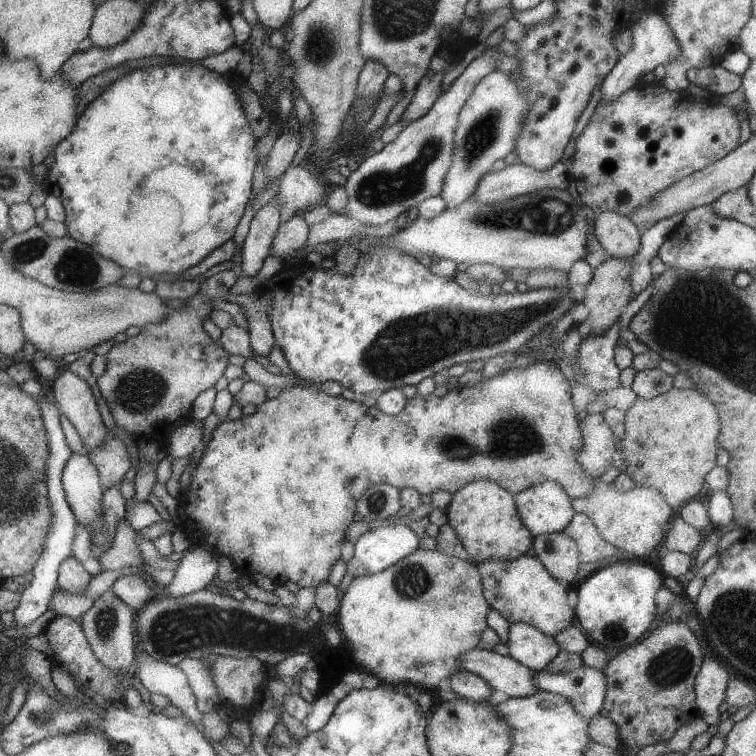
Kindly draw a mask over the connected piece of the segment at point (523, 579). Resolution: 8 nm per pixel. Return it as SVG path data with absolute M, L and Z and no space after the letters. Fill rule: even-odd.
M522 555L515 560L499 560L494 556L476 565L478 572L481 572L486 600L510 624L525 622L554 637L574 622L574 610L568 604L564 586L550 576L545 564L537 556Z

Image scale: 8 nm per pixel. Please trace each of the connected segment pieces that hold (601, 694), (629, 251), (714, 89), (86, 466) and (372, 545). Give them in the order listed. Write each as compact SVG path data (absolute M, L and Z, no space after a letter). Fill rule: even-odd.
M588 666L573 670L548 672L548 668L534 674L538 690L556 692L574 704L574 710L582 718L598 714L606 696L607 680L603 671Z
M614 210L595 216L595 236L611 258L628 260L638 253L642 230L631 217Z
M719 63L704 68L690 68L686 72L686 78L691 83L709 91L714 96L730 94L738 90L744 82L744 76L738 73L728 72Z
M71 453L62 472L62 486L76 524L82 525L90 538L102 530L102 497L99 472L86 454Z
M403 523L372 528L354 545L347 572L354 577L376 574L416 551L419 541L416 533Z

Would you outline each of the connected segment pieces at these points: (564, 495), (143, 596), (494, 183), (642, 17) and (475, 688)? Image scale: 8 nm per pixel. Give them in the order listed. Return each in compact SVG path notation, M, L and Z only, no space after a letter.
M554 481L535 484L516 495L522 522L534 536L563 532L576 514L572 497Z
M128 574L128 576L120 576L111 586L114 594L129 605L134 610L142 610L151 600L150 586L146 584L147 577L145 575Z
M561 161L542 171L524 163L510 164L500 171L486 172L473 197L478 204L494 204L516 196L526 196L528 192L542 188L564 190L572 189L572 186L570 173Z
M642 10L629 30L632 36L632 46L626 54L622 55L617 66L610 71L610 74L602 82L601 98L598 106L604 106L604 104L616 100L618 96L622 96L632 86L641 84L642 76L646 73L652 72L656 66L665 66L680 54L680 44L674 38L674 32L670 30L660 11Z
M458 670L450 681L447 683L457 695L464 696L466 700L472 700L472 702L489 702L495 698L498 698L497 693L493 688L477 674L473 672Z

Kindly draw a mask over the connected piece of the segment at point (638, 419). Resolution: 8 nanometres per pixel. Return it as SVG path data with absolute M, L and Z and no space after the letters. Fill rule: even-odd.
M672 387L660 396L645 399L637 397L636 402L627 410L625 416L624 438L618 455L621 456L621 472L628 474L638 488L646 487L667 496L674 508L680 508L704 486L704 476L716 466L716 436L720 428L721 415L706 396L696 389L678 389Z

